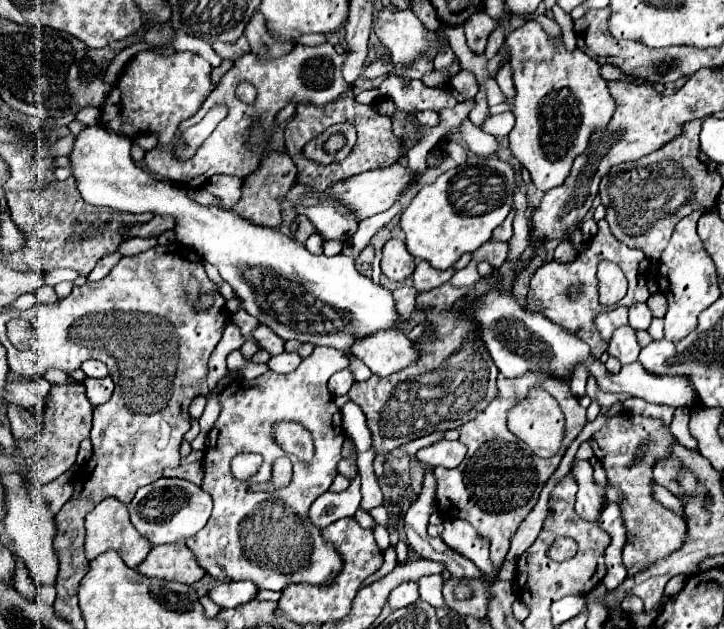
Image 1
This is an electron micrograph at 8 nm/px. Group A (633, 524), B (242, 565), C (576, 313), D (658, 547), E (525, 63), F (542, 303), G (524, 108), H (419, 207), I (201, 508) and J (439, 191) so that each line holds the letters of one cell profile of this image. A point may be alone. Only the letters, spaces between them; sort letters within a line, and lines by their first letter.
A D
B
C F
E G
H J
I

